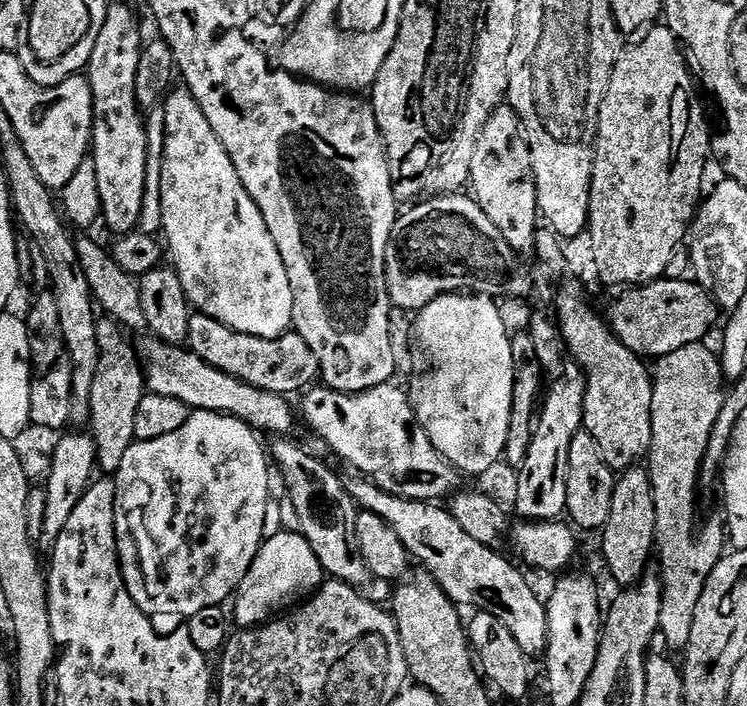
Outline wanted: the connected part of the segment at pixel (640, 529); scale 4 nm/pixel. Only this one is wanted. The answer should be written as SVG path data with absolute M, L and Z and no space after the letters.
M644 466L625 469L616 481L612 514L607 528L601 531L602 554L609 572L619 587L635 587L647 573L646 566L653 555L656 541L657 510L654 507L652 477Z

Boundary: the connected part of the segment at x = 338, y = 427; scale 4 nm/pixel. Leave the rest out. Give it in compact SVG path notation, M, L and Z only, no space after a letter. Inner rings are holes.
M396 382L374 386L367 392L353 393L319 387L313 387L303 397L304 416L309 426L342 459L349 460L357 468L357 473L370 478L383 492L416 500L416 488L412 488L410 483L400 484L400 480L404 480L404 476L412 476L412 472L420 476L420 500L423 501L442 500L438 498L451 495L461 487L459 469L453 467L430 442L429 435L418 422L409 393L405 389L403 392ZM416 460L420 460L420 464L416 464Z

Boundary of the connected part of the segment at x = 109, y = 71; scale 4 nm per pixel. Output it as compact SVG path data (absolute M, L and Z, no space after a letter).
M109 3L86 75L94 102L90 158L97 168L102 220L115 234L127 234L139 225L136 223L144 212L144 195L148 192L148 132L136 101L141 47L140 24L131 6Z

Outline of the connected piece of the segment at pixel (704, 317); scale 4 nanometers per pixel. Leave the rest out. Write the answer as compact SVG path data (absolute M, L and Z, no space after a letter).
M661 278L625 292L620 300L620 316L611 317L610 324L620 341L641 358L659 358L682 350L682 346L699 344L716 324L716 301L691 279Z

